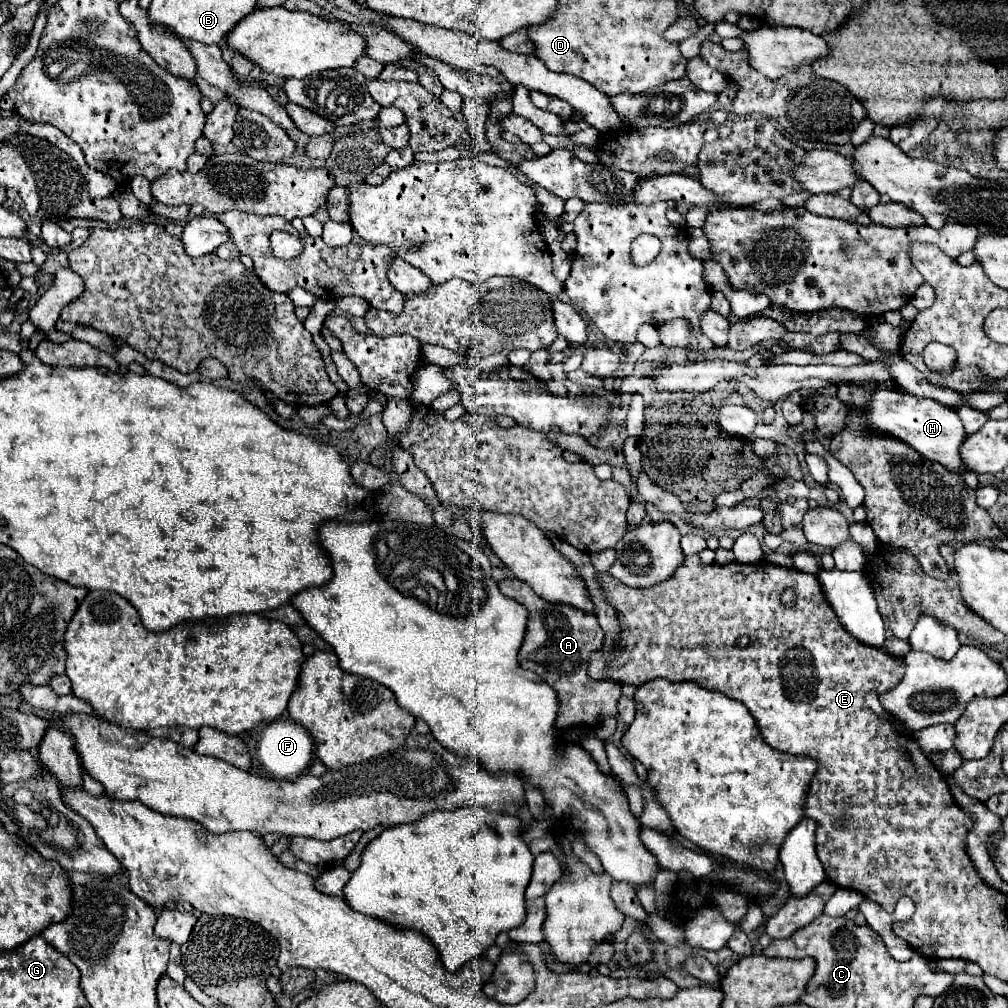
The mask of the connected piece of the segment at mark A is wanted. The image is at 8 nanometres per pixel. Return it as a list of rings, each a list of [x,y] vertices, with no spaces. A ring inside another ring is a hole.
[[[503,580],[501,592],[529,610],[529,624],[525,642],[519,652],[519,662],[523,668],[533,670],[549,686],[557,690],[559,696],[559,716],[557,730],[572,726],[600,724],[605,718],[617,716],[617,700],[621,690],[613,682],[593,680],[587,674],[587,664],[591,654],[599,652],[603,646],[603,630],[595,614],[581,612],[565,604],[551,604],[539,598],[525,582],[521,580]]]

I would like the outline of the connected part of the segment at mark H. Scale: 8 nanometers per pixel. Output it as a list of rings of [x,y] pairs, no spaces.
[[[879,386],[873,394],[873,400],[867,404],[867,424],[871,428],[877,428],[879,432],[901,438],[919,454],[943,464],[955,474],[963,474],[969,470],[967,466],[963,466],[963,460],[959,456],[959,448],[967,434],[963,432],[963,424],[953,408],[941,406],[935,400],[911,396],[897,386]]]

